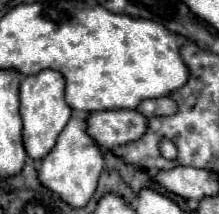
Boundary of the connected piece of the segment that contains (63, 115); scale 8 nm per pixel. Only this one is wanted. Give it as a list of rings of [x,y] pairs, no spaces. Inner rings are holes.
[[[44,69],[38,75],[24,77],[20,83],[20,115],[24,123],[24,149],[34,159],[44,159],[56,145],[56,139],[70,119],[72,109],[64,101],[64,77],[58,71]]]

